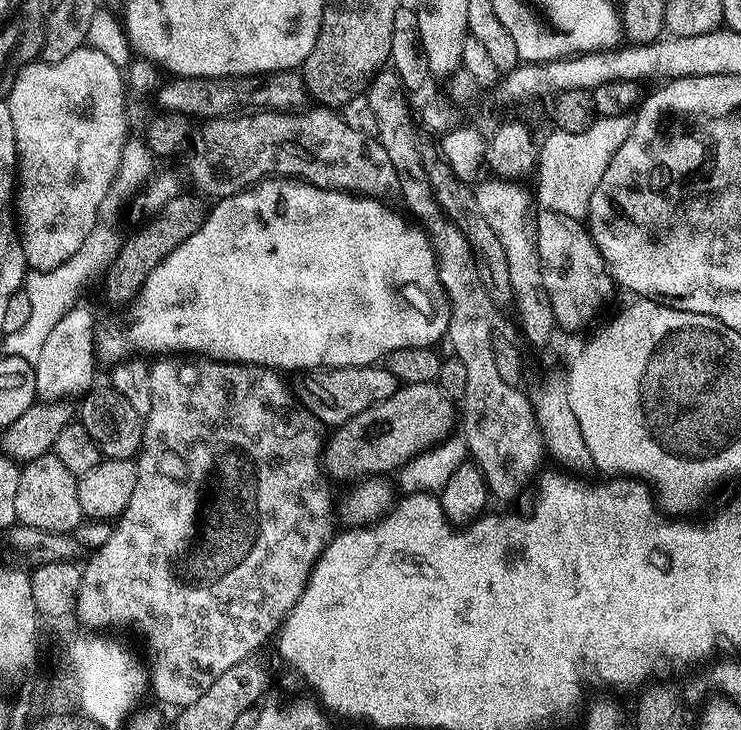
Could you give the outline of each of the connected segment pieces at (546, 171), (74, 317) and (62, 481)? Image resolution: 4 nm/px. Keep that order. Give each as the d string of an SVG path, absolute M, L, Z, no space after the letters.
M627 115L601 116L593 119L580 132L552 130L538 148L538 169L540 185L534 188L535 197L549 212L566 214L570 218L583 221L588 215L590 198L594 198L594 186L602 182L602 174L610 166L610 158L626 142L632 129L632 120Z
M83 302L73 304L66 314L62 314L62 318L58 318L54 330L50 330L46 342L42 342L42 351L34 361L34 386L41 401L68 400L72 396L80 398L93 387L95 380L92 379L96 376L96 360L98 361L94 351L94 335L98 330L95 326L96 316L92 313L91 306Z
M51 454L27 461L21 467L18 495L14 498L17 521L38 530L75 533L85 519L82 502L78 502L77 479L73 472L66 470L66 466L62 466L62 462L58 462L58 458Z

